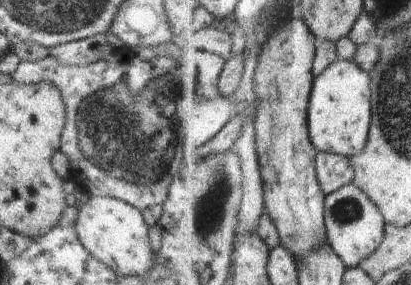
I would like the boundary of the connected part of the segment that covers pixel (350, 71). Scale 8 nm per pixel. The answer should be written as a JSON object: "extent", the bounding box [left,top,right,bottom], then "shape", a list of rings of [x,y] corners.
{"extent":[309,59,373,157],"shape":[[[339,59],[317,76],[309,105],[309,128],[320,152],[334,152],[352,157],[365,150],[373,126],[373,83],[369,72],[354,60]]]}

